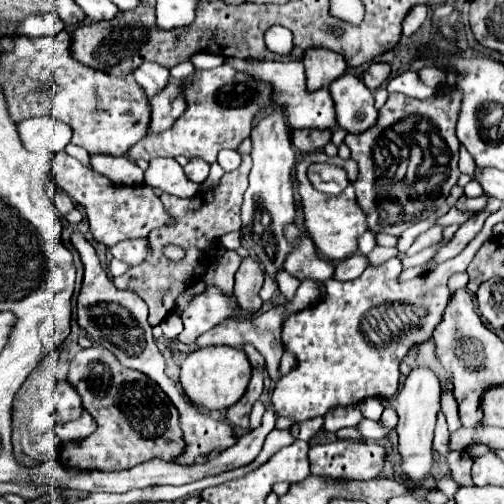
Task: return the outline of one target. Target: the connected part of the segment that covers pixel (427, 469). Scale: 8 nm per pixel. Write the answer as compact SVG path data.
M415 368L409 378L405 380L405 386L397 394L395 400L385 400L378 398L383 402L384 408L393 408L399 416L397 424L397 436L399 436L399 454L403 458L401 462L401 474L405 480L423 484L433 468L433 428L435 428L435 418L439 410L439 380L437 376L427 370L427 368Z

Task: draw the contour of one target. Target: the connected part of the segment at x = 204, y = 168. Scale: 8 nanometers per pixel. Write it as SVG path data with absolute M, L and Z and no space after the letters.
M189 158L187 166L183 170L185 170L187 178L197 184L203 184L205 178L209 176L209 164L203 158Z

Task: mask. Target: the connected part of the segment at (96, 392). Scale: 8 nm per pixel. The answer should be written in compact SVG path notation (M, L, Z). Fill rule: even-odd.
M81 348L71 360L67 378L75 384L83 408L95 418L97 430L81 442L63 446L61 464L89 470L123 470L151 458L175 460L183 450L183 430L179 426L179 412L167 394L141 372L123 368L105 348Z

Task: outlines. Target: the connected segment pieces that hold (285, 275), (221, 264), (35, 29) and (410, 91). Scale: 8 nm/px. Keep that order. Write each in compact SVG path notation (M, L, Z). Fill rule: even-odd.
M281 268L281 270L275 274L275 278L277 278L279 290L283 292L283 296L285 296L285 298L291 298L291 296L295 294L297 286L299 286L299 280L297 280L297 278L293 278L285 268Z
M227 250L219 260L215 260L209 270L205 272L203 280L209 286L217 286L223 294L233 294L233 284L235 284L235 272L241 266L241 258L237 252Z
M53 12L53 14L27 16L17 32L23 36L29 36L29 38L37 38L37 36L55 36L63 28L65 28L63 20L59 20L59 16L55 16L55 12Z
M403 72L403 74L397 74L395 78L389 80L387 84L387 90L389 94L393 92L401 92L405 96L411 96L411 98L419 98L419 100L425 100L427 96L433 96L433 88L425 86L421 80L419 80L419 74L417 72Z

